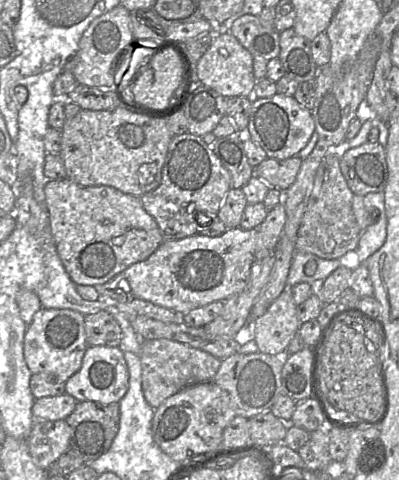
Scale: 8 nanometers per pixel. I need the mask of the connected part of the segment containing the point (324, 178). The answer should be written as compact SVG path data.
M348 142L329 147L317 168L312 192L297 232L295 250L323 259L340 259L355 251L362 230L352 210L353 192L347 185L339 166L339 159L347 152Z

